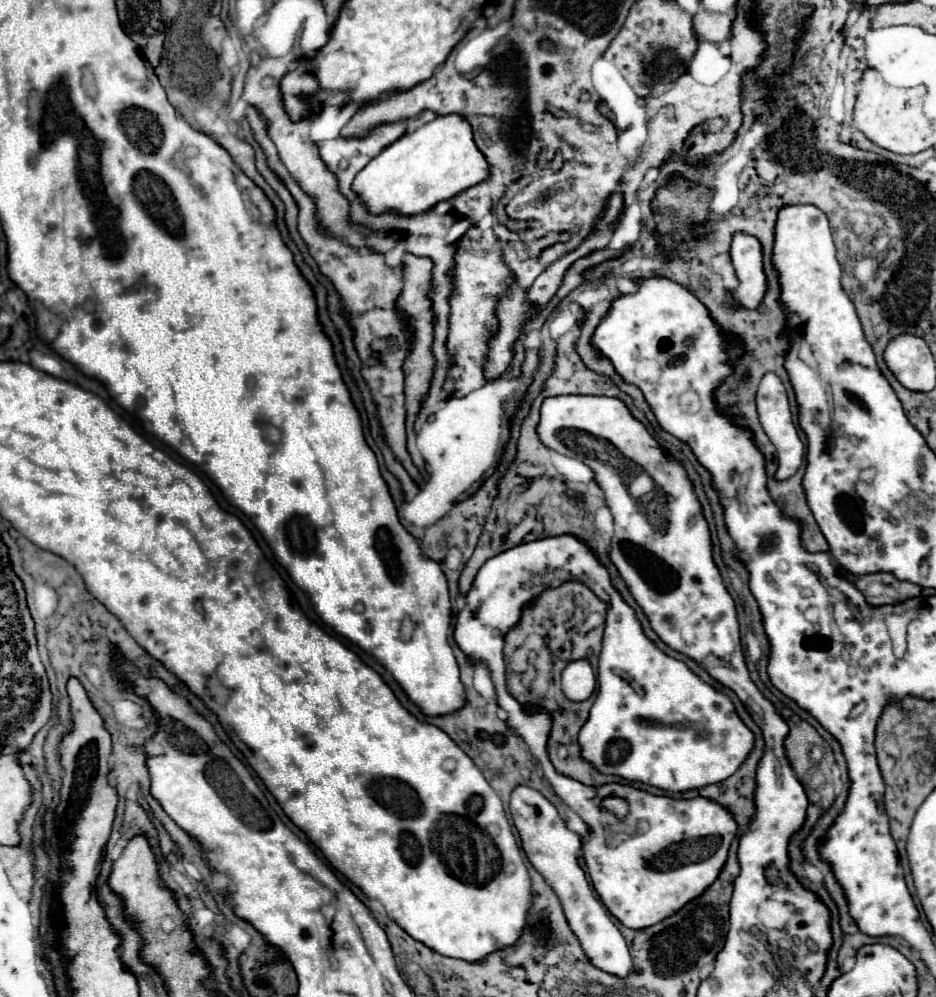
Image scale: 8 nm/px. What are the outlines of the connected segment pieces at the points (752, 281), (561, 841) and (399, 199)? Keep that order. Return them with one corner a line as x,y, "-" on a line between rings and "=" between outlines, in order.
736,233
730,255
732,255
732,265
740,279
740,287
734,291
734,299
748,309
756,309
766,295
762,245
756,237
750,237
746,233
=
520,785
512,791
510,797
510,813
514,819
514,827
520,833
522,849
532,863
532,867
544,877
544,881
554,889
556,897
562,903
564,915
582,943
582,949
590,957
590,961
612,975
626,977
632,971
632,959
626,947
624,937
616,929
616,925
606,917
602,901
592,893
586,873
580,867
578,859
582,855
582,839
578,833
570,831
564,819
558,815
556,807
536,789
=
452,113
440,115
388,145
356,175
354,191
362,197
370,213
394,211
400,215
416,215
486,181
488,175
490,165
486,165
486,157
474,145
470,123

